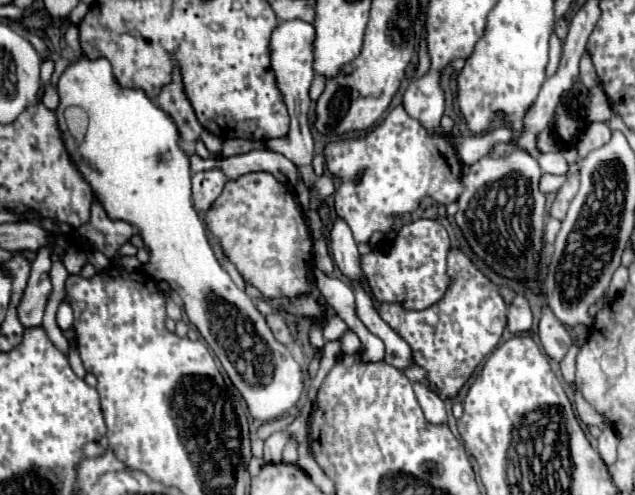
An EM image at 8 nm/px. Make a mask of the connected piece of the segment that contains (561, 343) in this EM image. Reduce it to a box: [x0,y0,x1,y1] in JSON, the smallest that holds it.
[540,309,572,361]

